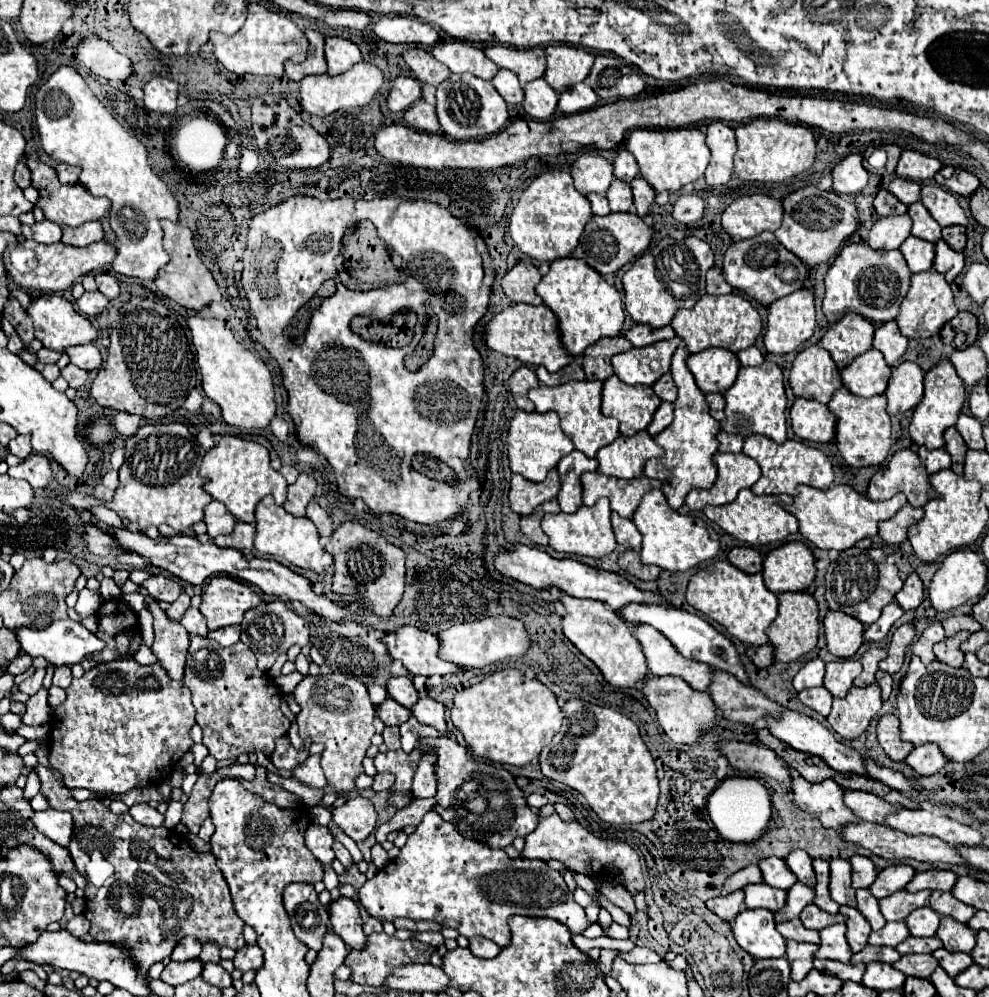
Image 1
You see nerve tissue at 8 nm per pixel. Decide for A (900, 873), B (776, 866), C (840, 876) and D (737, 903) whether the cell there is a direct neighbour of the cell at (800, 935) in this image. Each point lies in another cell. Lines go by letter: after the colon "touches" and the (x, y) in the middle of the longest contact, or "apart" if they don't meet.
A: apart
B: apart
C: apart
D: apart

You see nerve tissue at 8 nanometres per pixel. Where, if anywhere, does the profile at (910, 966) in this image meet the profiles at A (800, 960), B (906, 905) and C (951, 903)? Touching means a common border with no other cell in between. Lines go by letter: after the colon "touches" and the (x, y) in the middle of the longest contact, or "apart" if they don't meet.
A: apart
B: apart
C: apart

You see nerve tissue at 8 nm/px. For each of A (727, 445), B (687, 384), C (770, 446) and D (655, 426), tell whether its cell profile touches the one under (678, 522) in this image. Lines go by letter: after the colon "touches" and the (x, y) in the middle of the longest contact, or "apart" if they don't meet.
A: apart
B: touches (667, 500)
C: apart
D: apart

